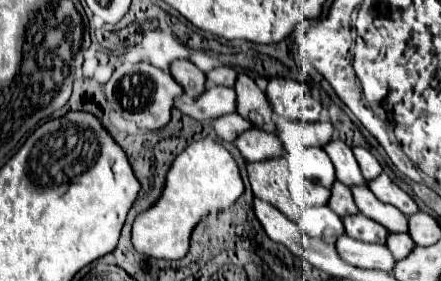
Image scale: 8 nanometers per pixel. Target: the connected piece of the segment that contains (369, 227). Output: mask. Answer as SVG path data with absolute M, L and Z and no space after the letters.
M354 214L354 216L348 216L348 218L342 218L342 222L344 222L344 228L346 228L346 234L354 240L386 244L388 230L382 224L366 218L364 214Z

